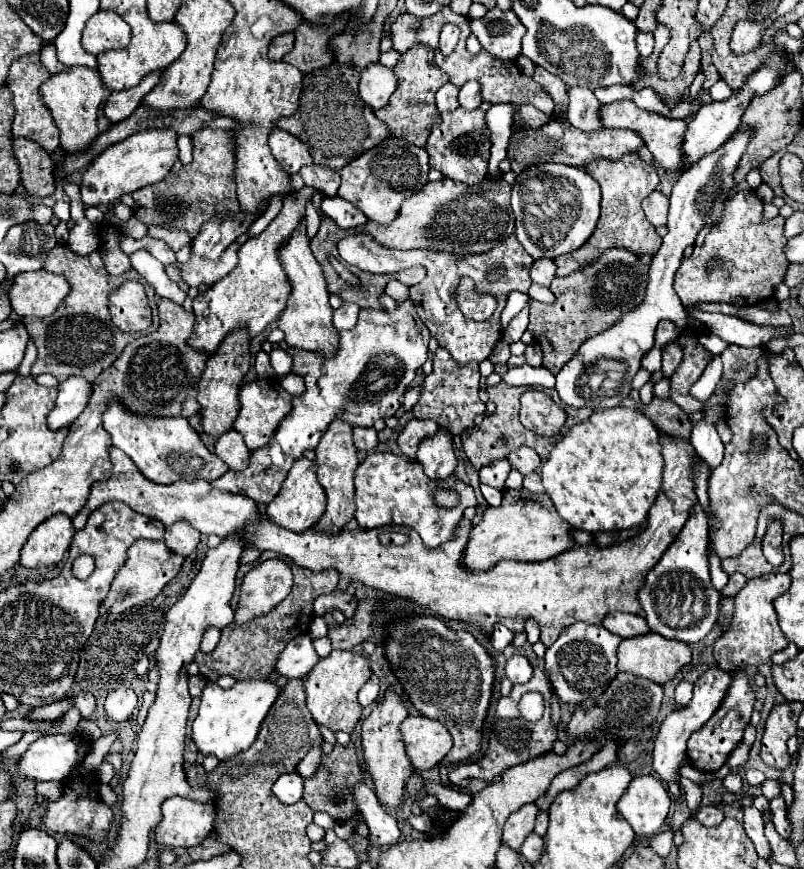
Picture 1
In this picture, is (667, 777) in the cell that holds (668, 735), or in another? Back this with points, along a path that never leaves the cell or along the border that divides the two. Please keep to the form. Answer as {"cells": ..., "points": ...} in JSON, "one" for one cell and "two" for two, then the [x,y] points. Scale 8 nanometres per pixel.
{"cells":"one","points":[[670,756]]}

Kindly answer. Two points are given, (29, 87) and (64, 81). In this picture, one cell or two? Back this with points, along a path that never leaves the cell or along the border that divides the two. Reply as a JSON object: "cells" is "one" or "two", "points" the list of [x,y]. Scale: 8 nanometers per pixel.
{"cells":"two","points":[[52,75],[49,79],[46,79],[46,82],[41,84],[39,94],[59,129],[60,146]]}

